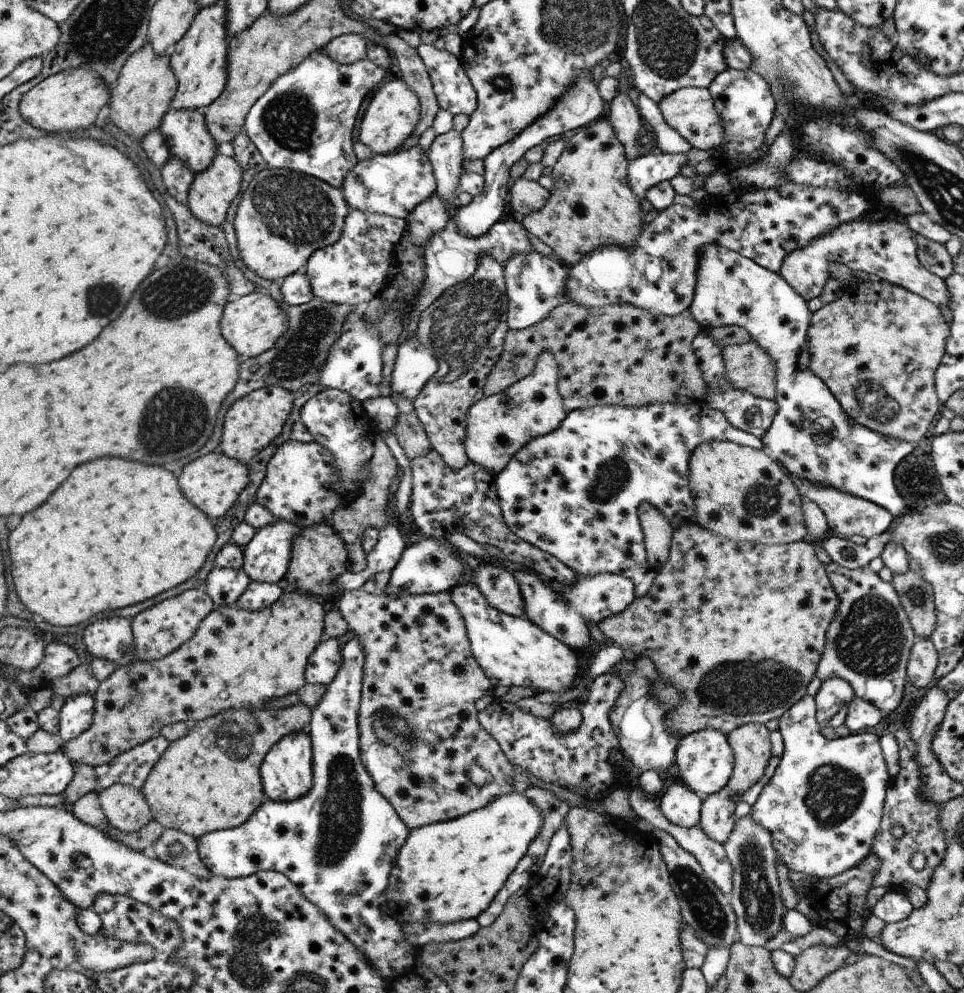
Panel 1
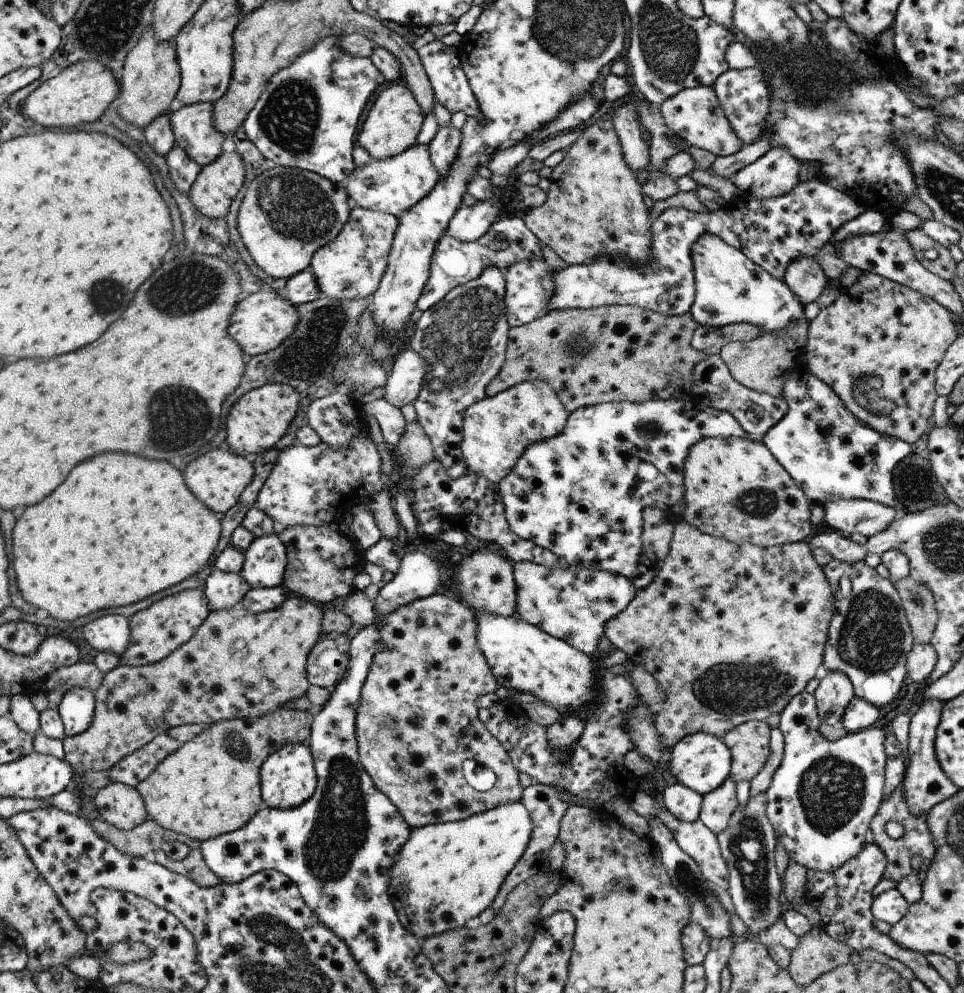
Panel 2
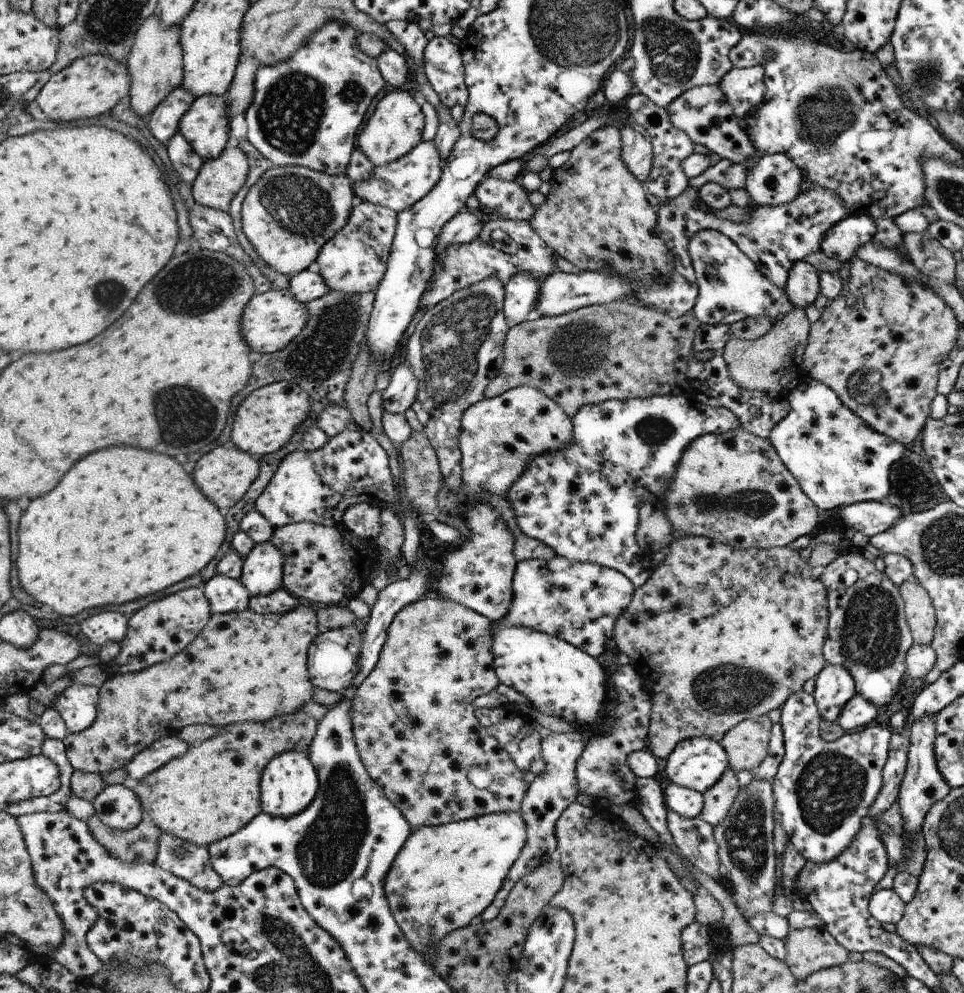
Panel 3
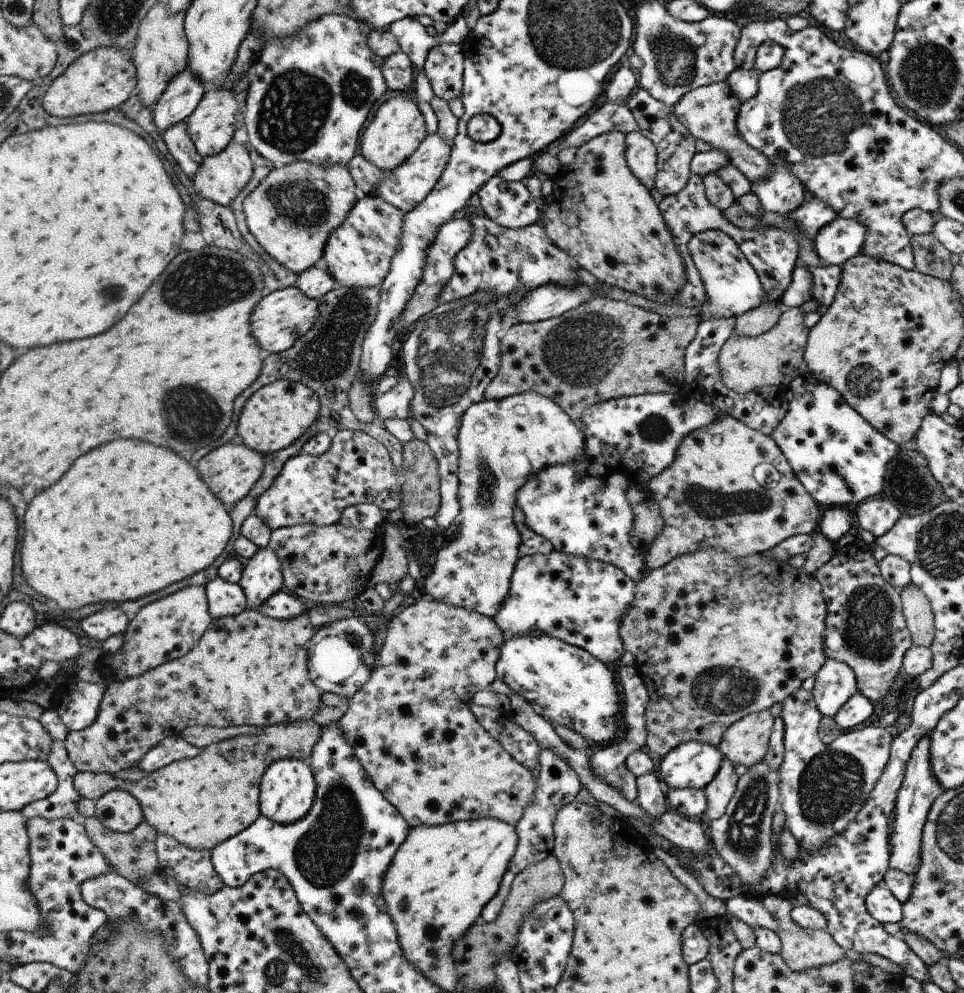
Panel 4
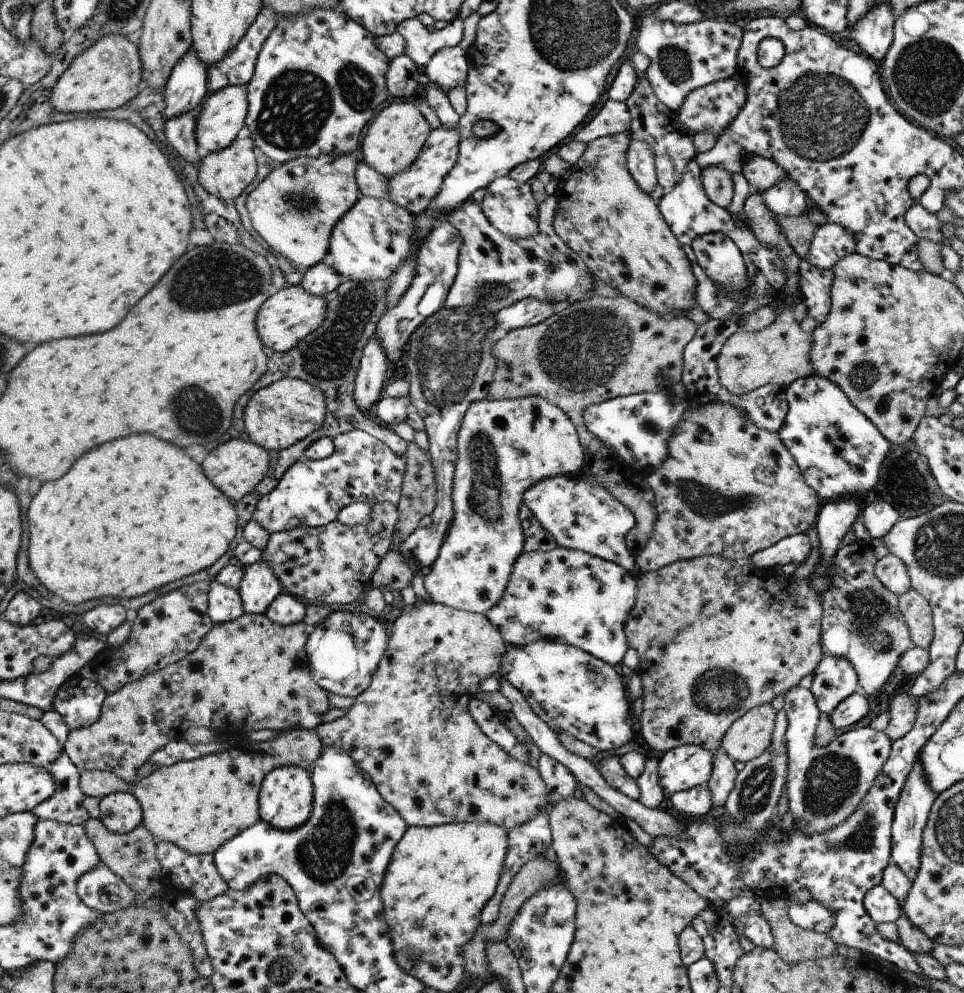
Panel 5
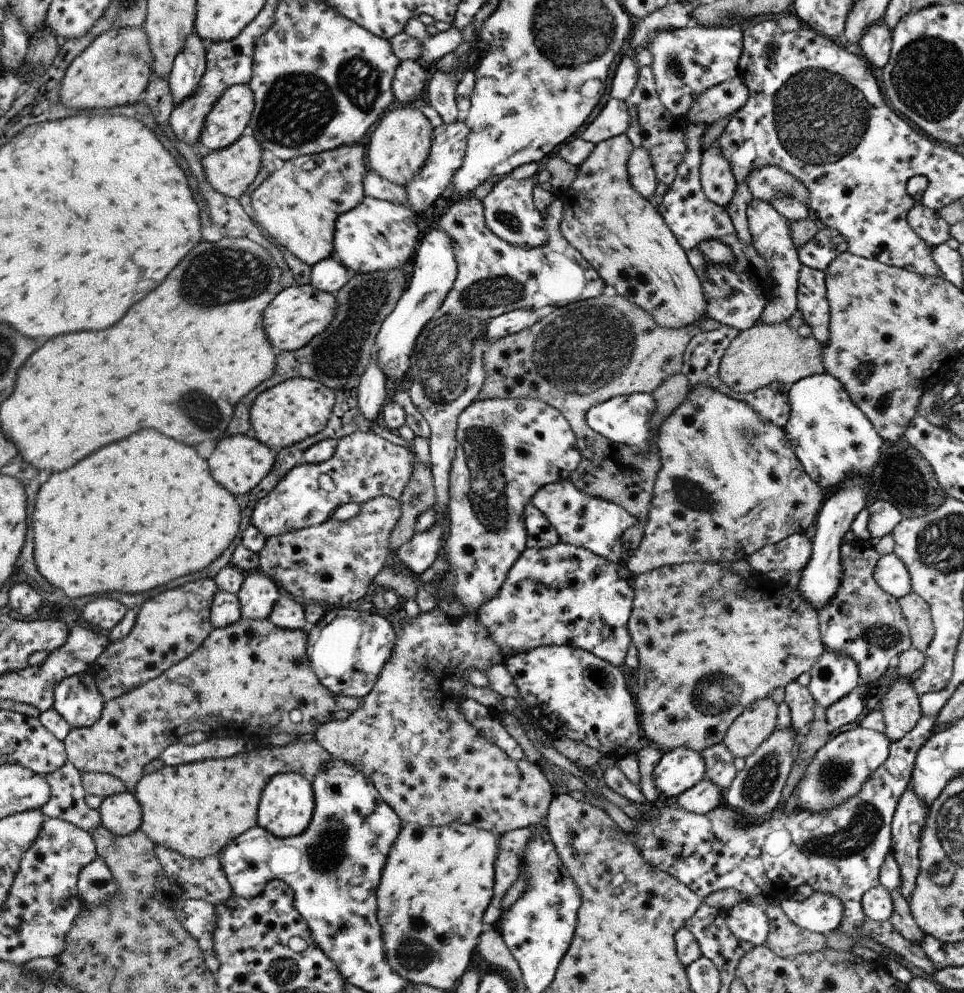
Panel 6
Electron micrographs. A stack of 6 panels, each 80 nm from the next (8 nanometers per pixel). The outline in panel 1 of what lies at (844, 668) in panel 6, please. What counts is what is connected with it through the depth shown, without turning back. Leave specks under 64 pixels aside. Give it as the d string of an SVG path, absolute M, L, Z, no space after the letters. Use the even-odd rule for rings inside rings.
M832 677L822 682L814 697L820 728L844 725L850 701L854 697L854 689L843 678Z

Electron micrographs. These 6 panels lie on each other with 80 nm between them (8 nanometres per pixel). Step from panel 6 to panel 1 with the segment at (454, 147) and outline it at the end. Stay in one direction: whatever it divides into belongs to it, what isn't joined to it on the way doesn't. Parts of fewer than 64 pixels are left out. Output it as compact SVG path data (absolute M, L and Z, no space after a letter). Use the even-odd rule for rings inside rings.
M420 145L402 149L387 155L374 155L365 161L358 161L352 172L340 186L350 210L370 214L390 215L405 219L437 190L437 179L429 155Z

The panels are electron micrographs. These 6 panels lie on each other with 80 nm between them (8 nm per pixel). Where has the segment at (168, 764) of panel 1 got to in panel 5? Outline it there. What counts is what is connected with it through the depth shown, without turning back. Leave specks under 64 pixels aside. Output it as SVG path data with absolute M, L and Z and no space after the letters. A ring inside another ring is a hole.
M294 728L290 731L278 731L278 736L276 736L276 738L272 738L272 740L264 740L263 742L253 741L250 744L250 742L243 742L242 739L242 741L235 740L232 744L229 744L228 742L226 743L229 745L229 748L222 750L222 752L208 754L207 756L196 758L196 760L181 761L171 766L160 767L147 778L142 778L140 782L134 782L134 784L125 782L122 778L116 777L113 773L108 773L107 771L83 771L79 774L80 790L82 790L85 797L97 797L98 799L105 798L106 796L109 796L110 793L126 793L128 791L130 794L136 796L138 802L141 804L142 811L144 812L144 821L142 822L142 825L148 827L149 830L153 832L156 840L166 840L166 842L173 843L175 846L186 850L186 852L190 852L190 854L214 855L223 845L225 845L226 842L229 842L232 838L238 837L238 834L245 832L247 829L256 824L256 822L259 822L259 791L262 785L262 780L264 780L264 776L266 776L268 772L278 769L278 766L302 766L306 771L310 772L312 766L316 765L317 759L321 757L322 746L324 745L322 743L321 736L318 735L318 732L315 729L307 730L306 728Z

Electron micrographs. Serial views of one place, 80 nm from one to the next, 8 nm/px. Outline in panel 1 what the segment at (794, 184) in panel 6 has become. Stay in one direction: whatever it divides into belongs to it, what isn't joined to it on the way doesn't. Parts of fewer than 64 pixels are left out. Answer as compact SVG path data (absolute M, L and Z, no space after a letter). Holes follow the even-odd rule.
M682 87L658 102L659 109L668 126L678 131L678 134L698 150L722 150L725 145L725 123L717 110L716 100L706 87Z

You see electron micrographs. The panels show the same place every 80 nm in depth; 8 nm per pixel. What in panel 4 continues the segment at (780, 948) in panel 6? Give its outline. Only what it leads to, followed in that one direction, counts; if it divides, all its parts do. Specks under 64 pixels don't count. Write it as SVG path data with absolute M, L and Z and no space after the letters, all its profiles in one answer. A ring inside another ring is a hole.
M770 894L762 897L762 902L766 910L778 920L777 936L782 942L780 955L791 971L804 972L810 968L820 968L824 964L834 964L845 958L846 952L836 944L827 931L801 928L792 922L791 911L793 909L790 900L780 894Z

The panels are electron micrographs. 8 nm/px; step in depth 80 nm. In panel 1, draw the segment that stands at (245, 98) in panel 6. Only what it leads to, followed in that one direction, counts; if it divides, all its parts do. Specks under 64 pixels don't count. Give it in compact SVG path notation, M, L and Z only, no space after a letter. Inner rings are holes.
M170 108L161 122L160 129L169 146L170 156L181 158L181 161L185 162L186 166L191 168L195 174L206 170L218 154L217 142L206 126L204 110Z

